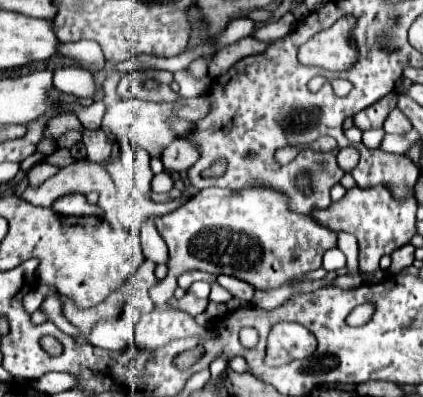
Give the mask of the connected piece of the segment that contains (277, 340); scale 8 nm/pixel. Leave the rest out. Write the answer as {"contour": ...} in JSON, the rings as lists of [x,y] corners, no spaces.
{"contour":[[[279,322],[267,336],[267,366],[281,366],[293,360],[309,358],[317,348],[315,336],[297,322]]]}

